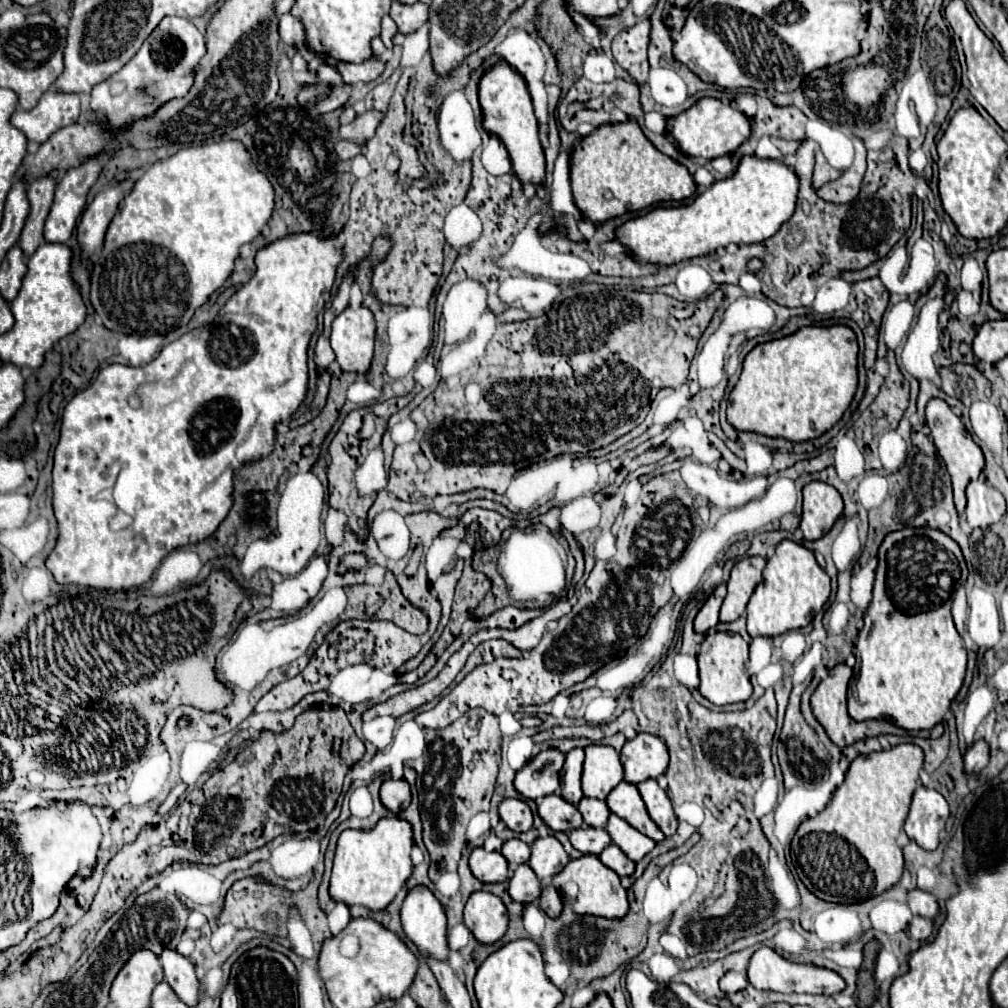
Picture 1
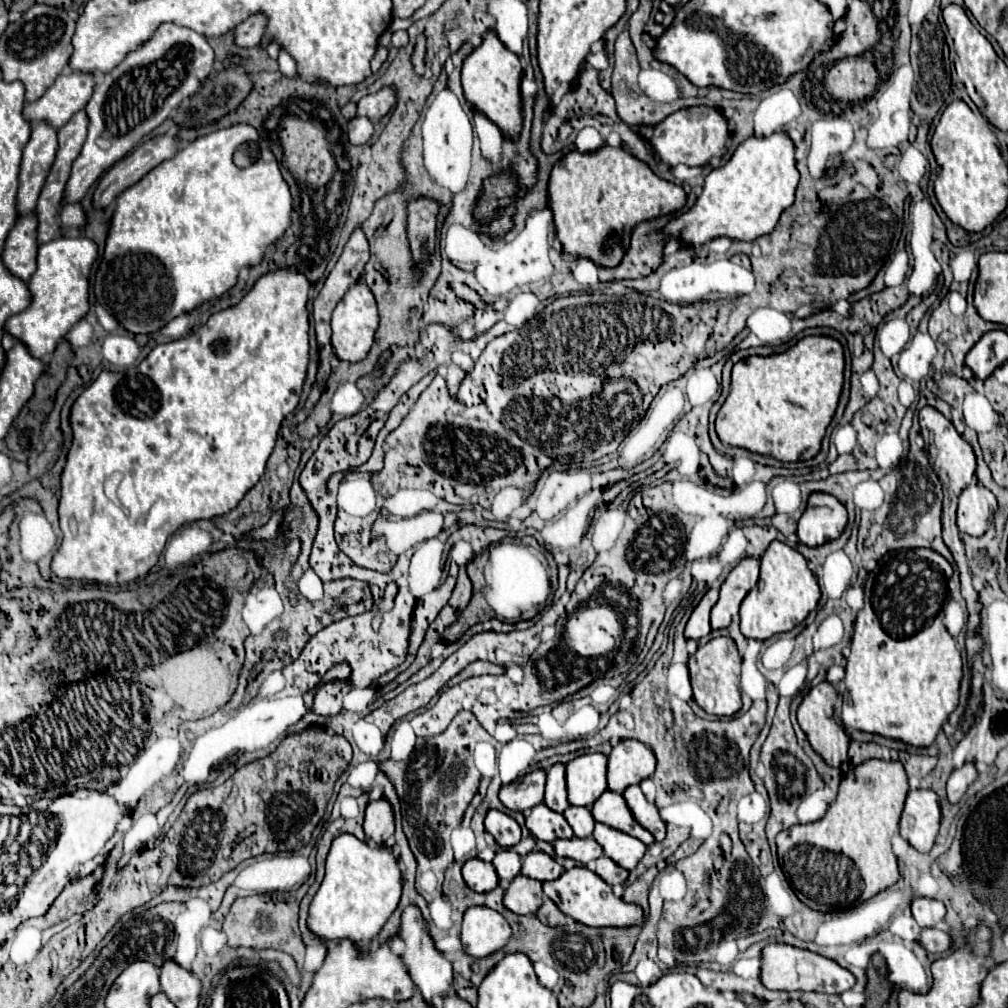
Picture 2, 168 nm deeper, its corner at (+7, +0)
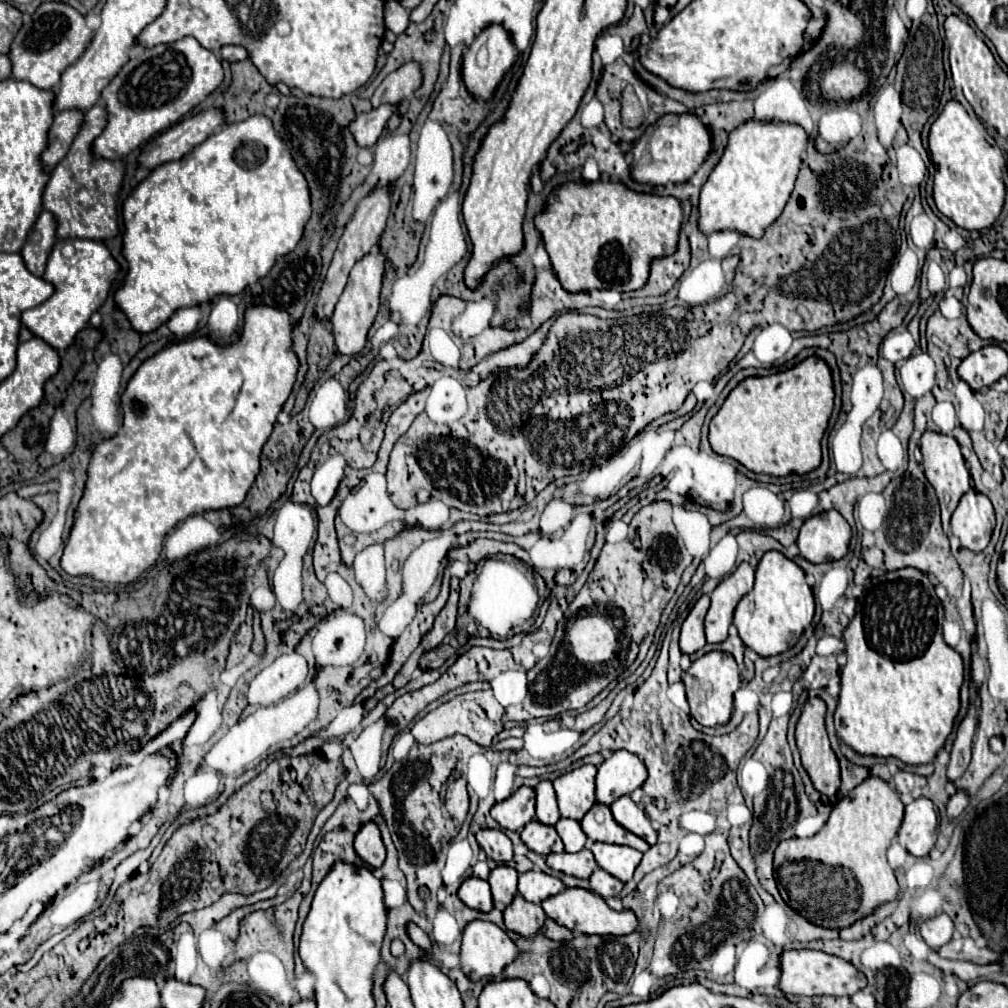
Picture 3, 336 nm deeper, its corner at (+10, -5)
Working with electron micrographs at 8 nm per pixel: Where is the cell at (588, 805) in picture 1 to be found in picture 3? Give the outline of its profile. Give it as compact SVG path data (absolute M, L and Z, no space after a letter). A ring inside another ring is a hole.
M561 818L555 824L555 830L557 830L557 834L563 840L565 852L579 852L585 846L585 842L587 842L587 836L583 836L583 830L581 830L581 826L579 826L577 820Z

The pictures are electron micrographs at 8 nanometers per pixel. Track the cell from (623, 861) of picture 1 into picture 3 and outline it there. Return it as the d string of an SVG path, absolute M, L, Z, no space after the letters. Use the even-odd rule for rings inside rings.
M601 868L591 874L589 882L591 882L591 890L593 890L597 896L601 896L601 898L617 896L617 894L621 892L621 888L623 888L623 882L621 882L621 880L617 880L615 876L603 872Z

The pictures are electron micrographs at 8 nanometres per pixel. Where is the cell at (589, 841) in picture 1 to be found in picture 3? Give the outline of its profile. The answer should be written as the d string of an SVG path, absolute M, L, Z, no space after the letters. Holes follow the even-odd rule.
M583 848L575 854L567 854L567 852L551 854L551 856L547 856L547 866L555 872L563 872L563 874L575 876L575 878L589 878L597 870L595 858L587 848Z

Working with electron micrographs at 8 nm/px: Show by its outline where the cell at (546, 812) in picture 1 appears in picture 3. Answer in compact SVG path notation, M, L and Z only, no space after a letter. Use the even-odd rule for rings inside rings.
M529 822L521 830L521 840L527 844L529 850L541 856L549 856L553 852L563 852L563 842L559 840L553 826L545 826L539 822Z

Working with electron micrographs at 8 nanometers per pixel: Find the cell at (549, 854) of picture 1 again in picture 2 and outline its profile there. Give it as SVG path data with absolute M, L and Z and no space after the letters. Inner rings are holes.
M532 851L522 859L522 875L538 879L538 881L550 881L558 879L562 875L564 867L544 851Z

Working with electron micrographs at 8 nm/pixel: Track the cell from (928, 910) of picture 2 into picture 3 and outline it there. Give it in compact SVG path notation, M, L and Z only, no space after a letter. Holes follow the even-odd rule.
M939 914L921 924L921 936L935 952L939 952L939 948L953 938L953 932L955 932L953 920L947 914Z

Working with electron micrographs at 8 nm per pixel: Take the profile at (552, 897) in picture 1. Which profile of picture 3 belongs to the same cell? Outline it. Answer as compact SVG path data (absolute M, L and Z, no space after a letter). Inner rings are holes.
M545 920L545 926L543 926L543 934L549 938L549 940L571 940L573 938L573 934L567 930L567 928L563 928L563 926L559 926L559 924L555 924L553 920Z

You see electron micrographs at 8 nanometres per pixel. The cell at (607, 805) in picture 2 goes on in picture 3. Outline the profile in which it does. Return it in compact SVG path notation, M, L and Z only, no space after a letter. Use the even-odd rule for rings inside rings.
M595 804L585 818L581 820L581 830L585 832L585 836L593 842L607 842L607 844L621 844L621 846L631 846L639 852L647 852L649 844L645 840L641 840L639 836L627 832L623 826L619 826L613 816L609 806L601 806Z

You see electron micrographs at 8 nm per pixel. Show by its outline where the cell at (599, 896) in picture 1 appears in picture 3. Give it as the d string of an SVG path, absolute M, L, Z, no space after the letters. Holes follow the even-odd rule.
M565 888L559 896L551 896L551 900L545 900L543 910L547 918L555 920L559 926L569 928L571 932L581 932L581 934L599 934L599 936L625 936L631 934L637 928L637 916L631 910L615 912L611 910L601 896L595 896L591 890L583 888Z

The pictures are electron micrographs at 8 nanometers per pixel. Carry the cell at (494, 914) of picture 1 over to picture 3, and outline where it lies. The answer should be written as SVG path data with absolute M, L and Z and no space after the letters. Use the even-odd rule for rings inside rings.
M473 920L467 924L461 944L461 970L471 982L497 978L517 954L513 940L493 922Z

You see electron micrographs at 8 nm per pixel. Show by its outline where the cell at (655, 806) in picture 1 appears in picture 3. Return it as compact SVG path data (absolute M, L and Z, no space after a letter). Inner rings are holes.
M621 796L609 808L619 826L623 826L625 830L643 838L649 846L653 846L657 842L657 832L651 828L651 822L647 820L643 808L639 808L629 796Z

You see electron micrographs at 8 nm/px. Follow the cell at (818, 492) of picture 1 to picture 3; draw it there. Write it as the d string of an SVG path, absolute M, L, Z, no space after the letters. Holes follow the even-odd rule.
M821 512L817 516L811 516L801 526L797 546L799 554L813 562L829 562L829 560L841 560L849 552L849 540L851 540L851 526L839 512Z

